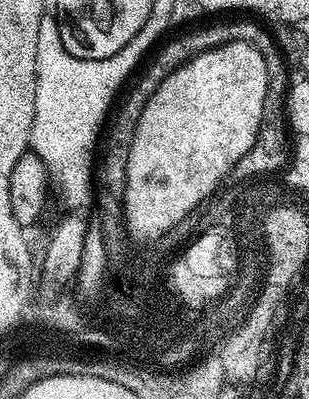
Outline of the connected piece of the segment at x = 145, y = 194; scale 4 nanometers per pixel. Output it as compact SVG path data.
M230 41L206 49L160 83L138 118L136 133L128 151L124 188L126 196L128 192L126 211L134 222L142 222L148 232L157 232L158 226L167 226L182 212L188 212L188 208L192 208L190 204L200 200L200 192L208 192L212 184L229 177L231 169L258 137L267 86L266 62L259 50L246 41Z

